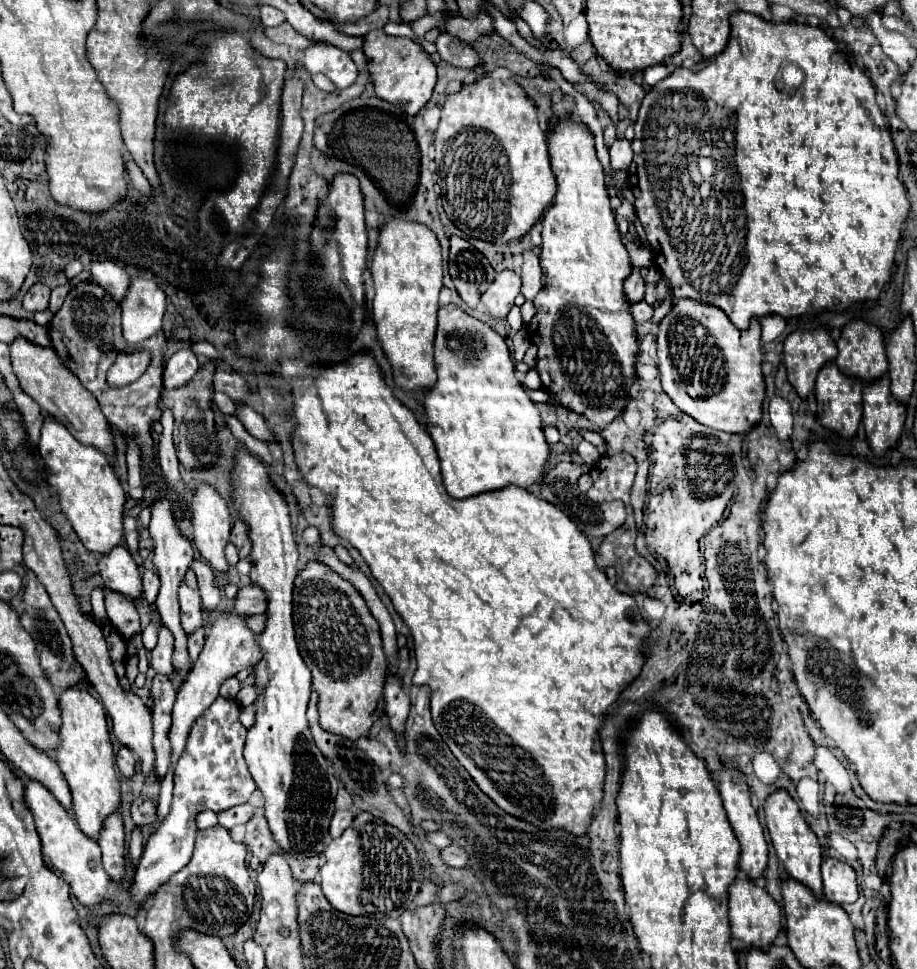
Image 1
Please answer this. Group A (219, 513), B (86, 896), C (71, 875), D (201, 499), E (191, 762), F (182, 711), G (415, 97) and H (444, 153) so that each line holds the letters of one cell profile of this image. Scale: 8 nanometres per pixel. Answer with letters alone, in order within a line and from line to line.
A D
B C
E
F
G
H

